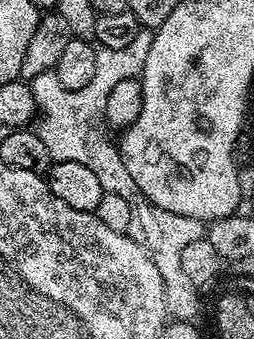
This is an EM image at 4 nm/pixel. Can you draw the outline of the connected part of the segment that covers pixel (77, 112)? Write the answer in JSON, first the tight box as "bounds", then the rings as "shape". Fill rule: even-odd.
{"bounds":[30,70,205,317],"shape":[[[53,70],[44,72],[30,81],[37,110],[44,119],[35,126],[40,139],[47,146],[51,162],[76,162],[85,165],[94,172],[107,195],[123,197],[132,209],[132,219],[129,221],[127,235],[136,241],[152,257],[156,269],[160,270],[161,279],[165,285],[167,312],[174,317],[192,317],[199,313],[202,305],[198,295],[198,288],[192,285],[188,273],[181,268],[181,254],[190,242],[198,241],[205,236],[205,226],[198,219],[180,217],[168,210],[152,206],[140,193],[139,186],[124,165],[121,150],[117,144],[110,143],[102,134],[98,133],[94,121],[100,121],[108,99],[109,91],[102,91],[102,95],[94,95],[90,87],[94,87],[94,80],[84,85],[84,89],[64,90],[59,78]]]}

